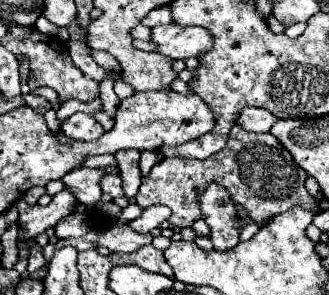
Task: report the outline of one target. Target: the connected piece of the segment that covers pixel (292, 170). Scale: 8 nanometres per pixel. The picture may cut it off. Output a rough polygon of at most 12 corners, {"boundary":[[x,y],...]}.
{"boundary":[[234,125],[208,159],[168,157],[138,189],[176,227],[214,181],[262,225],[302,201],[306,173],[272,133]]}

